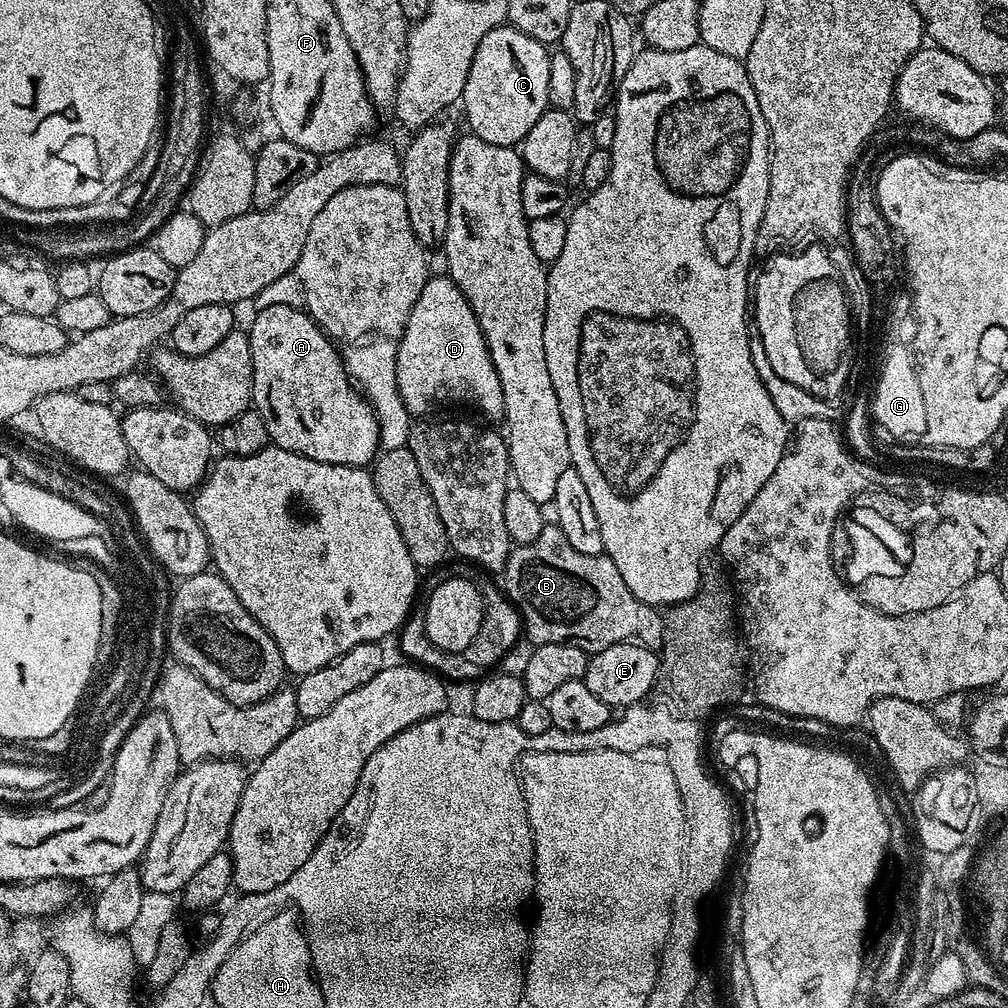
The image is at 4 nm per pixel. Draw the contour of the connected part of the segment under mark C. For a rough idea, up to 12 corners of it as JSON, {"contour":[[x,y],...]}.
{"contour":[[478,44],[462,97],[471,135],[519,145],[549,109],[545,44]]}

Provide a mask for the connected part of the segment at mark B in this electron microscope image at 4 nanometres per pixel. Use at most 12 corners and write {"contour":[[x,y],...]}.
{"contour":[[554,522],[502,588],[537,646],[663,649],[663,615]]}

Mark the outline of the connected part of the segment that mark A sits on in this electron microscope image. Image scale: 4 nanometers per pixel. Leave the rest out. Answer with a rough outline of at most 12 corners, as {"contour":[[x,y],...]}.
{"contour":[[303,307],[247,329],[277,448],[371,465],[380,423]]}

